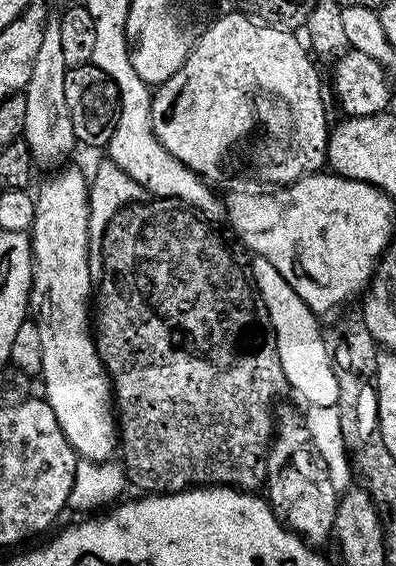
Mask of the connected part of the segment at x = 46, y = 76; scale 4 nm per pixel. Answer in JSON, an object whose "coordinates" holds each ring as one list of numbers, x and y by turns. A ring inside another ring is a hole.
{"coordinates":[[45,38,41,51,35,56,35,69,31,69,31,81,23,92,27,101,27,117,23,138,33,150,34,164,53,167,64,155,75,148,71,117,67,113,67,101,63,101,63,77,67,70,58,39]]}

